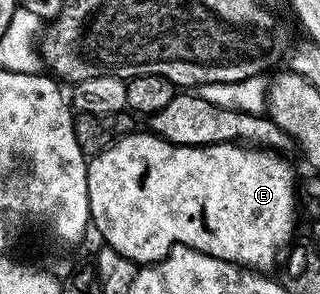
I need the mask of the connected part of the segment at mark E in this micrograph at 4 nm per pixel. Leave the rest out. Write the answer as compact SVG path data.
M135 131L120 139L108 151L89 158L86 166L88 175L88 203L90 204L90 219L93 228L102 232L107 246L120 255L132 259L135 266L152 265L155 261L163 261L173 245L187 245L201 253L212 255L216 259L232 261L247 269L255 271L270 271L275 268L280 254L295 240L294 220L298 217L298 201L294 198L294 169L286 162L283 154L275 153L272 149L256 149L241 143L220 143L219 145L173 145L156 137L149 131Z

